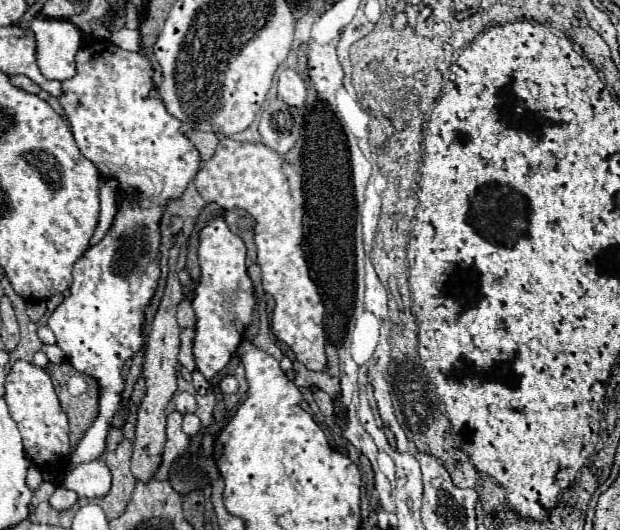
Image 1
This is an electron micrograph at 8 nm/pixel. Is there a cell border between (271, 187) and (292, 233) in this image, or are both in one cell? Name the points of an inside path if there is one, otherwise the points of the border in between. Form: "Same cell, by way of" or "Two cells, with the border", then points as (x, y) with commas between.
Same cell, by way of (288, 208)

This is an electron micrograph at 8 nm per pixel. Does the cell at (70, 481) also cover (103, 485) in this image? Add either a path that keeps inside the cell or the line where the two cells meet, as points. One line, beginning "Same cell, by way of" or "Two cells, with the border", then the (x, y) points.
Same cell, by way of (87, 485)

